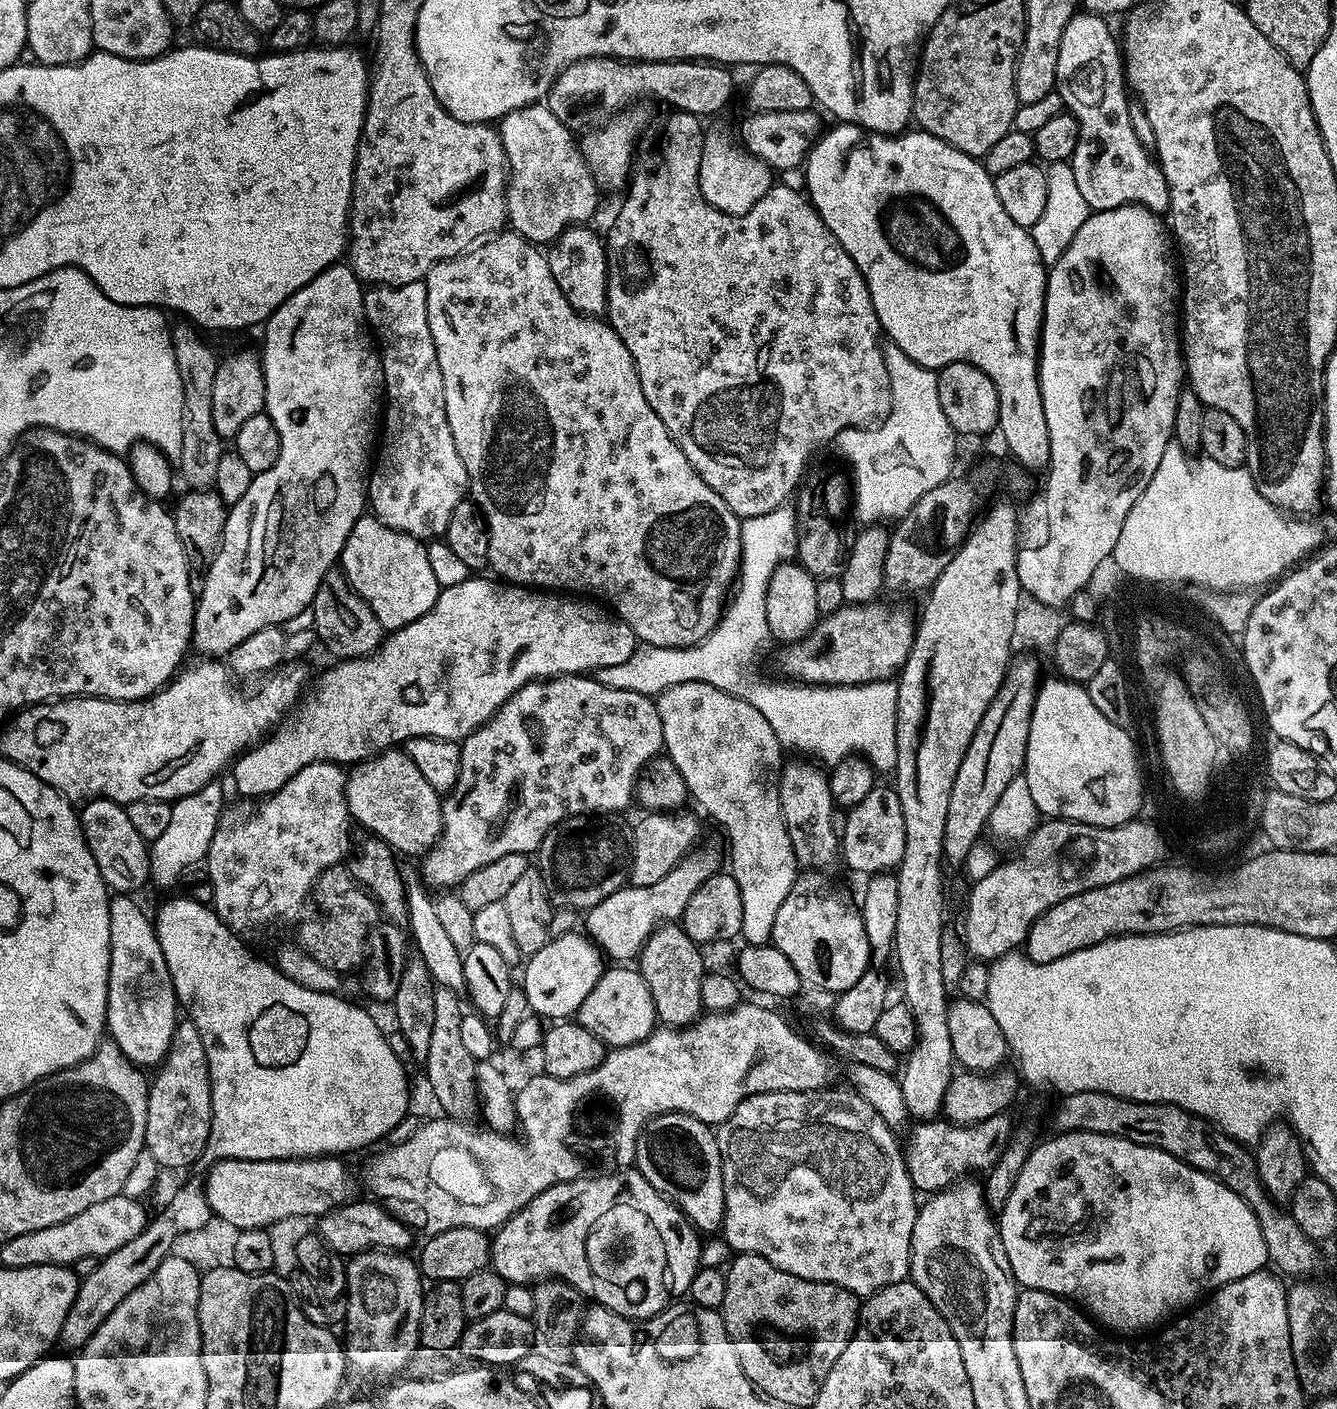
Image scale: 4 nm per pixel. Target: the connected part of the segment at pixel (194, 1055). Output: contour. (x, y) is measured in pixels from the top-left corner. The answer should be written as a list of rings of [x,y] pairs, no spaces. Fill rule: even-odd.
[[[191,1020],[177,1023],[168,1052],[155,1072],[148,1090],[144,1147],[161,1169],[191,1169],[208,1145],[212,1125],[212,1079],[202,1038]]]

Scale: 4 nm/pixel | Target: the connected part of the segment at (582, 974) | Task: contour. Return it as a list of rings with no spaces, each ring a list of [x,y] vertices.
[[[575,930],[549,939],[542,950],[527,957],[523,968],[522,987],[529,1009],[545,1021],[564,1022],[579,1013],[582,1002],[586,1002],[586,994],[594,990],[594,986],[604,975],[606,960],[583,931]]]

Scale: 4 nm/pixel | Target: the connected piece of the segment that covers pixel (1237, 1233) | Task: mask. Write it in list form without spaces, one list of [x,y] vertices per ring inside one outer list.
[[[1061,1132],[1053,1137],[1049,1144],[1037,1143],[1031,1149],[1014,1182],[1014,1190],[1010,1190],[1006,1206],[998,1214],[1002,1246],[1010,1262],[1012,1277],[1016,1279],[1021,1289],[1037,1288],[1043,1292],[1053,1292],[1055,1296],[1063,1296],[1079,1305],[1097,1325],[1103,1326],[1109,1333],[1148,1334],[1159,1329],[1165,1322],[1171,1321],[1177,1314],[1191,1309],[1209,1289],[1218,1289],[1224,1284],[1242,1278],[1244,1274],[1254,1274],[1268,1264],[1266,1242],[1262,1242],[1262,1230],[1258,1226],[1258,1218],[1253,1214],[1251,1206],[1242,1198],[1238,1198],[1234,1190],[1227,1188],[1215,1176],[1192,1168],[1186,1162],[1166,1154],[1161,1148],[1130,1142],[1126,1138],[1089,1132]]]

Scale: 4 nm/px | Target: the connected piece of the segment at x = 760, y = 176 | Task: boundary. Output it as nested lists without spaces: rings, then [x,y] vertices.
[[[708,130],[702,137],[698,182],[702,198],[706,198],[710,206],[731,216],[741,216],[754,210],[754,202],[758,202],[772,189],[774,169],[754,154],[747,152],[734,139],[733,133],[731,136],[728,132]]]

